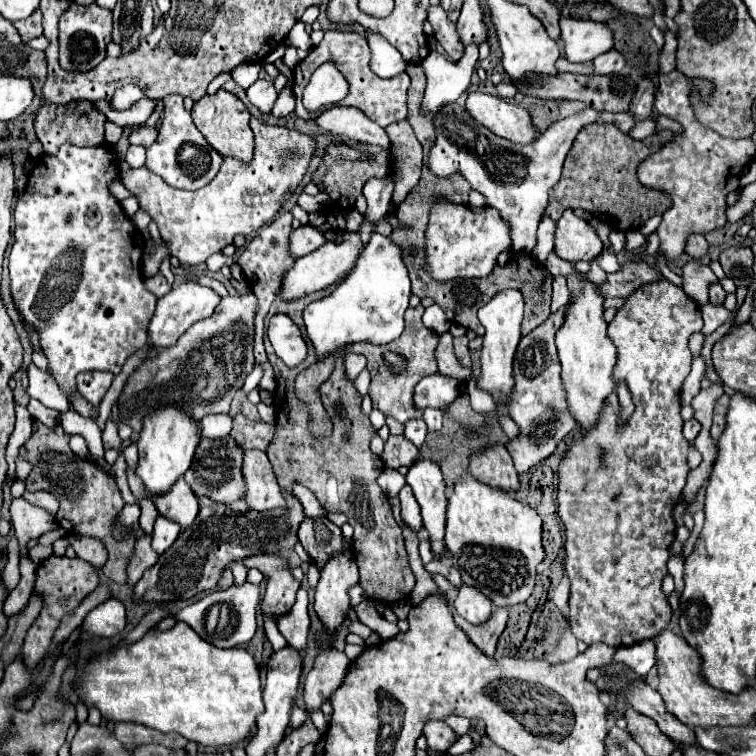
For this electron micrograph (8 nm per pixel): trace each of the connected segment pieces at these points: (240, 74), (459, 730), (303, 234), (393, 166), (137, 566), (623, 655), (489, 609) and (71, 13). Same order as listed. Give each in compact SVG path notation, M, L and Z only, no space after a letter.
M244 62L236 67L236 72L232 72L232 78L240 88L246 90L250 84L258 80L260 68L262 68L260 62Z
M450 715L445 722L460 736L465 735L470 727L470 720L461 716Z
M300 226L288 238L288 244L290 244L288 246L288 252L292 252L292 256L300 258L300 256L306 256L306 254L314 252L324 242L326 240L324 240L324 234L320 230L316 230L314 226Z
M407 120L390 124L386 132L392 140L390 148L390 178L394 180L392 204L398 206L420 180L422 146Z
M150 534L140 536L136 540L136 554L132 556L132 560L128 564L128 584L134 586L142 578L144 570L152 568L156 564L156 560L158 560L158 552L152 548Z
M644 640L640 644L632 644L632 646L624 646L618 648L614 662L622 662L624 666L632 668L636 674L646 676L648 670L654 666L656 662L656 646L652 644L652 640Z
M466 584L458 588L454 608L470 624L484 624L484 620L488 620L494 612L494 604L484 594L480 594L476 588L466 586Z
M94 2L88 6L70 4L64 16L58 20L60 30L60 66L72 72L88 72L106 58L106 44L112 40L112 12L100 8Z

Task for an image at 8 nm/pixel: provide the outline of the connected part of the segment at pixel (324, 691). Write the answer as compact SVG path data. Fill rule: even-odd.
M327 645L316 657L310 674L304 682L304 702L306 710L320 708L324 700L342 684L348 672L350 660L342 651Z

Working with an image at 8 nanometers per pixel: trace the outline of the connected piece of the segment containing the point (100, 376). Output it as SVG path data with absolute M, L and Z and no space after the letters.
M84 372L84 376L76 376L80 394L94 406L100 404L102 396L112 384L112 372Z

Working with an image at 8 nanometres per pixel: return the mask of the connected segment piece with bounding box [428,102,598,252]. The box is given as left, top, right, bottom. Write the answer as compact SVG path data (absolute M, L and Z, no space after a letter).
M456 102L444 104L444 108L432 118L434 130L436 130L436 144L430 152L428 168L432 174L444 176L444 178L452 176L452 174L462 174L474 190L482 192L488 198L488 206L498 208L500 214L512 226L512 250L514 252L532 252L532 248L536 246L536 230L538 230L542 212L548 204L548 190L560 180L562 164L564 164L564 158L572 146L572 140L576 138L580 128L586 128L588 124L594 124L596 120L598 120L598 112L590 106L586 106L580 112L554 122L546 132L540 134L540 138L536 142L532 142L528 146L520 146L520 144L508 142L504 138L498 138L488 128L484 128L482 124L472 120L472 116L468 114L468 110L462 104L456 104Z

